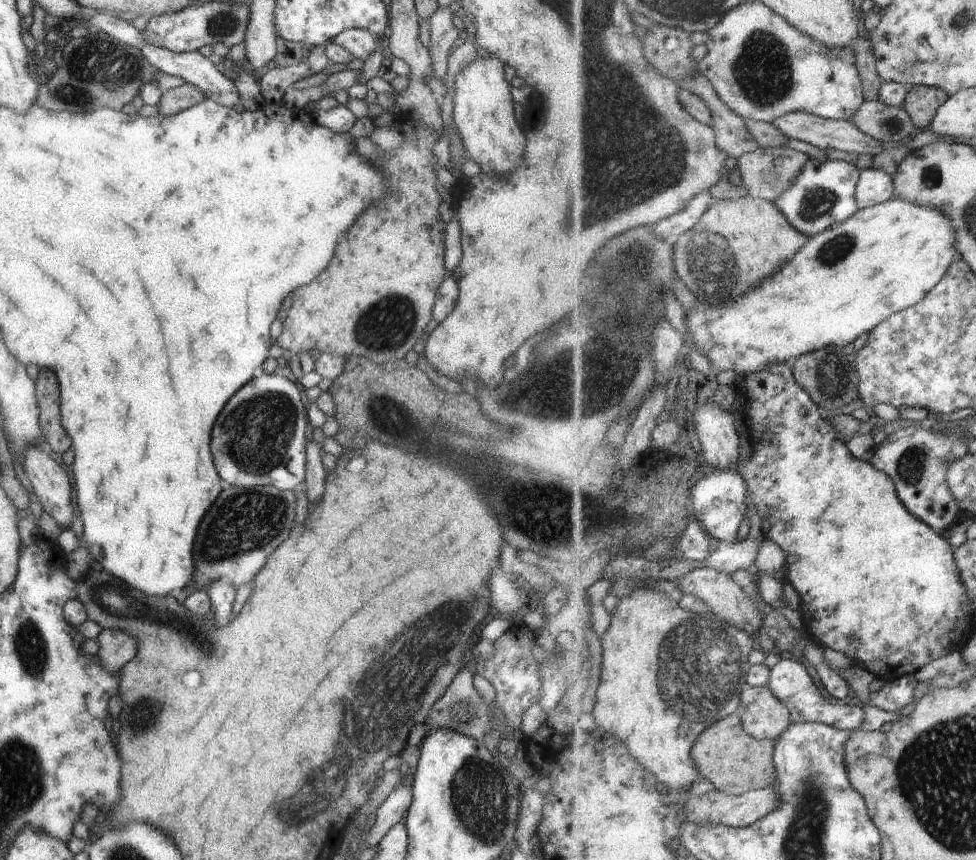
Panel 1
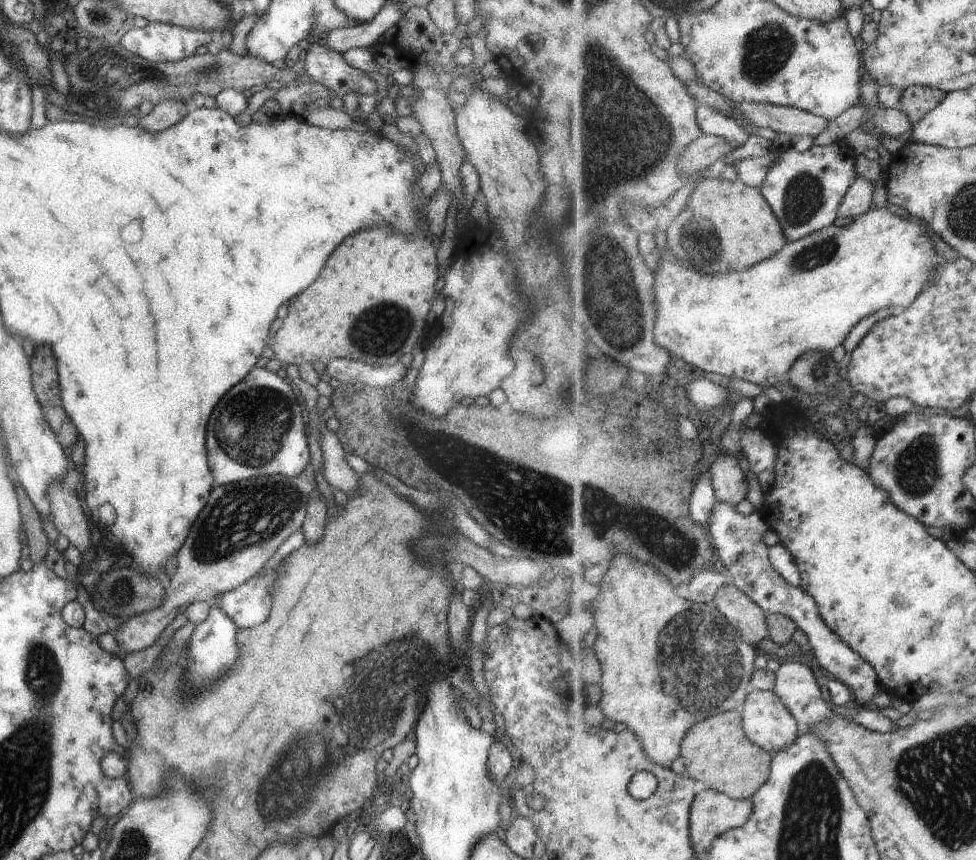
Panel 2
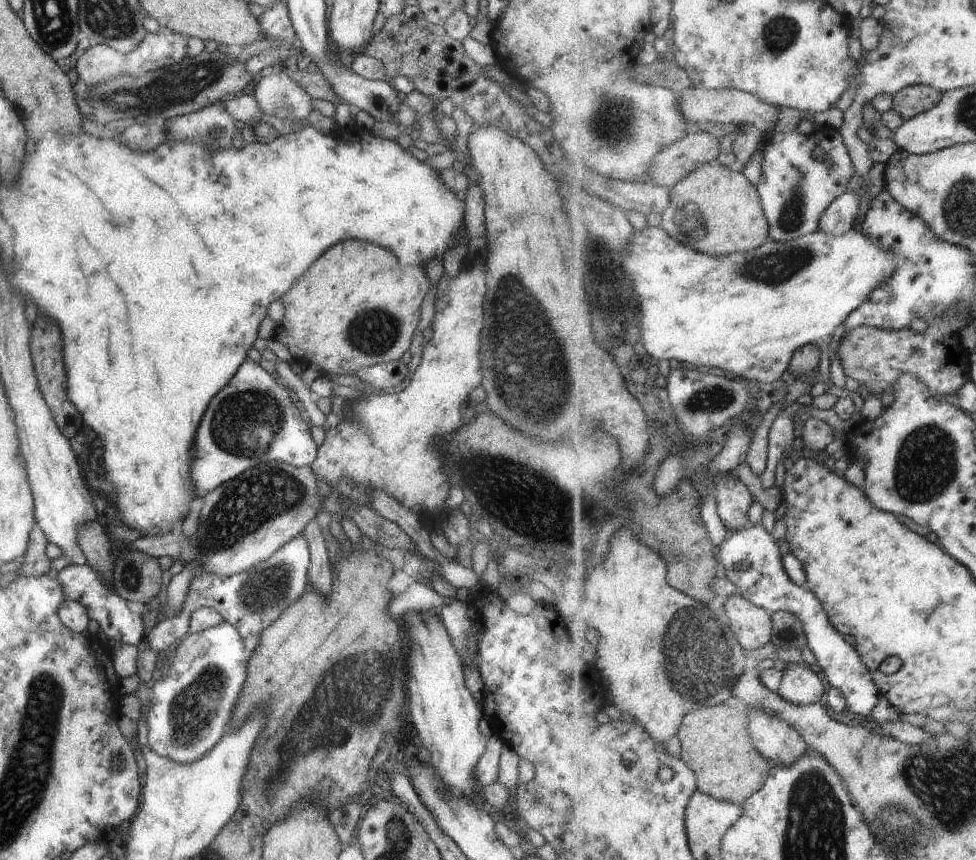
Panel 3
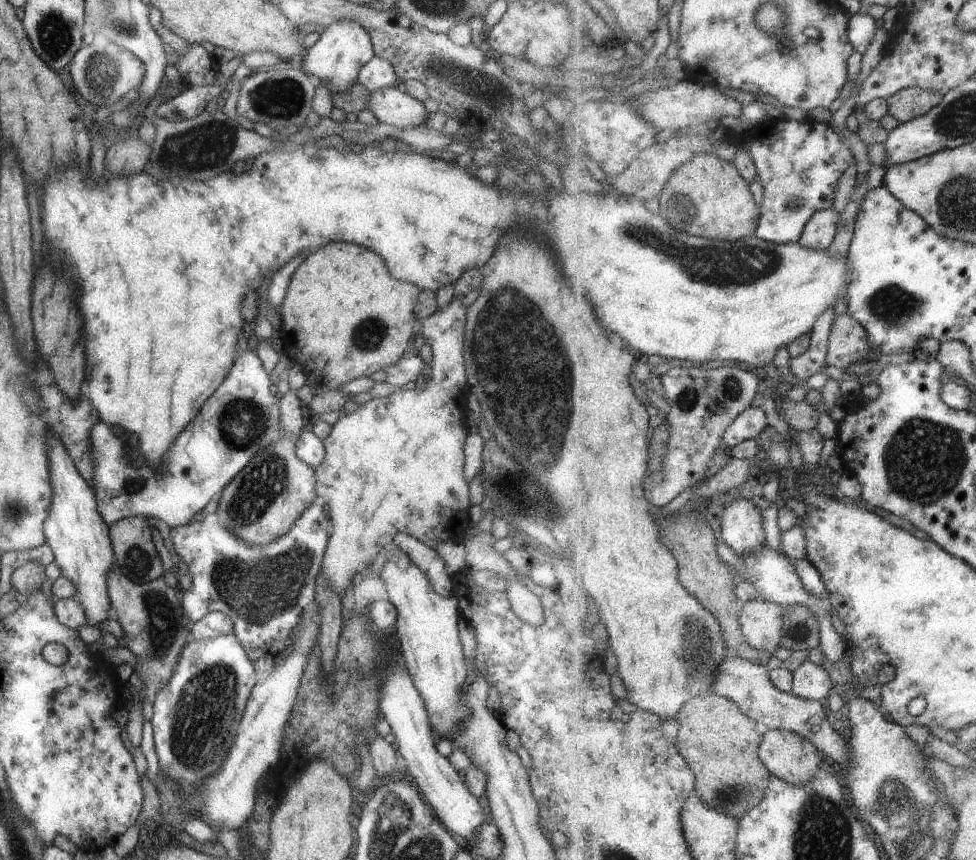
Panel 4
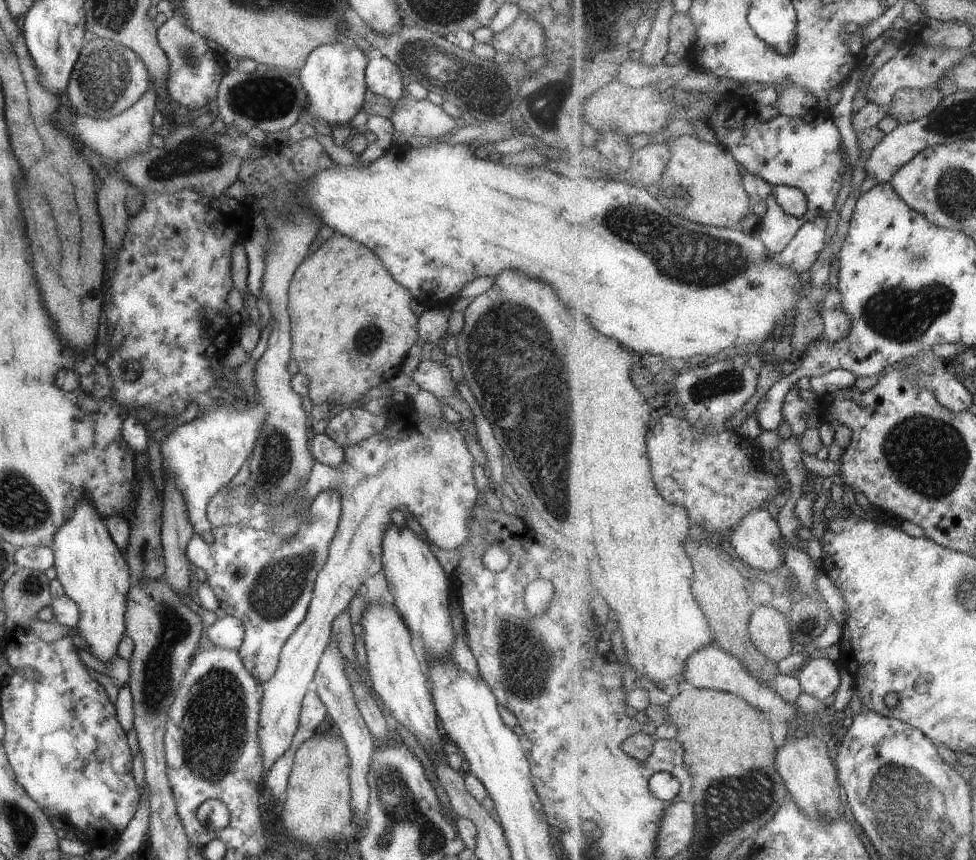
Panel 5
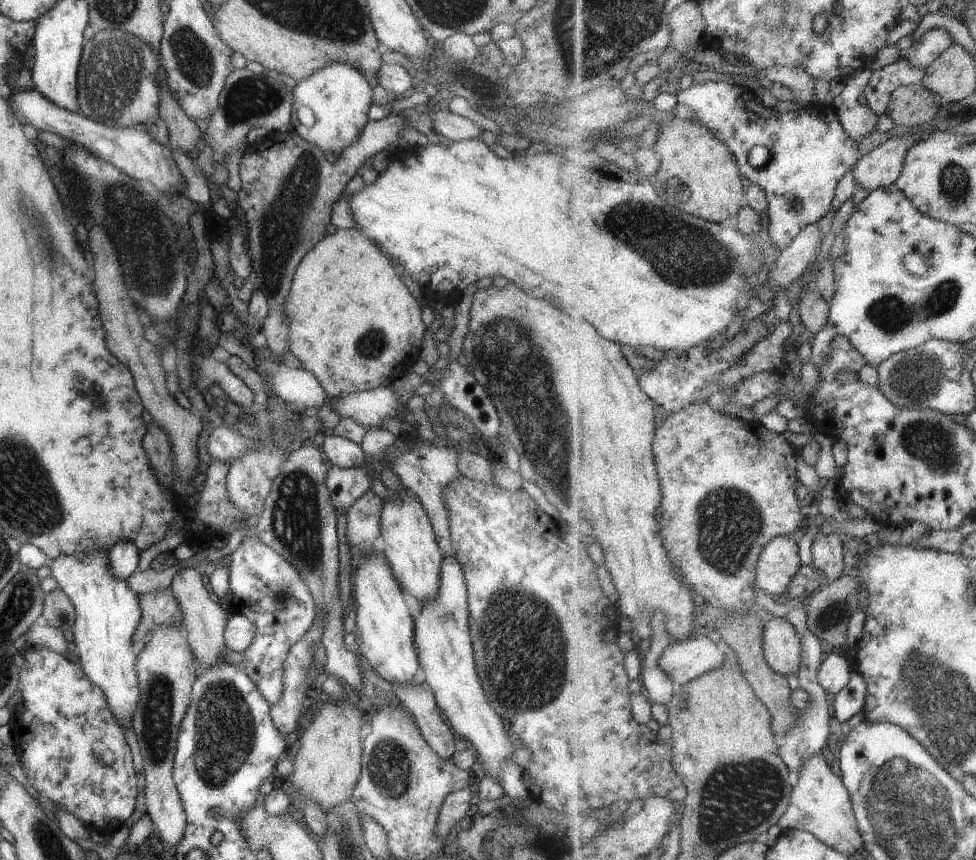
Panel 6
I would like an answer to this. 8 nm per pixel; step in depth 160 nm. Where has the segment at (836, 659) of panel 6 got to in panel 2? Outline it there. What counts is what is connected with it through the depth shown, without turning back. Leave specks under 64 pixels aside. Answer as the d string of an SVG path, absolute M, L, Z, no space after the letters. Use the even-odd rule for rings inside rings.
M797 659L786 660L781 662L776 675L774 692L798 719L801 733L805 734L810 726L834 717L836 711L825 702L809 666Z

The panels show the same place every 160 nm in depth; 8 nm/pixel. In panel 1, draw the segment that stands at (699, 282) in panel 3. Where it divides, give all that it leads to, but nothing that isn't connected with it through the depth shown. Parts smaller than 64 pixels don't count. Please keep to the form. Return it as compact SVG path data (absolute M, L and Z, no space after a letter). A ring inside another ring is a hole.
M893 198L890 201L866 209L859 209L853 217L849 217L847 221L842 222L832 230L824 230L812 237L797 256L790 258L788 264L782 266L782 269L779 269L777 273L773 273L770 277L765 277L758 285L748 290L748 293L745 293L736 301L726 305L713 306L699 299L691 308L683 308L686 312L686 328L694 339L696 348L710 361L711 370L715 374L723 372L723 370L735 370L737 373L746 376L749 373L764 371L767 367L777 363L795 361L799 357L820 351L826 347L843 348L847 344L853 344L857 338L862 336L861 334L867 335L870 333L891 315L914 307L919 301L922 301L942 281L942 278L946 276L954 262L959 260L957 244L958 236L954 233L954 227L951 226L950 219L946 216L945 211Z

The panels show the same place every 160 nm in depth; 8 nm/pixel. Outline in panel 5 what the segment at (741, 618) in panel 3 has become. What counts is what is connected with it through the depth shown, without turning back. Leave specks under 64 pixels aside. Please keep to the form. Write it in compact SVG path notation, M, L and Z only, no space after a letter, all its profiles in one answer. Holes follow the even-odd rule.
M772 605L756 606L750 620L750 637L768 660L781 662L793 652L788 618Z

